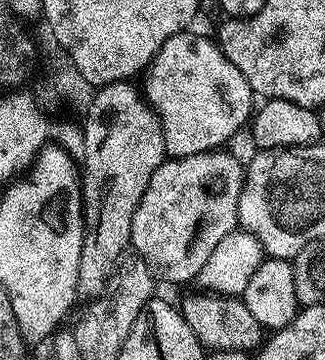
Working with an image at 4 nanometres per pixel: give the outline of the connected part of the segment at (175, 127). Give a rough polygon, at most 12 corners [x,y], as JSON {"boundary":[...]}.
{"boundary":[[211,37],[168,38],[144,79],[170,158],[221,149],[256,104]]}

